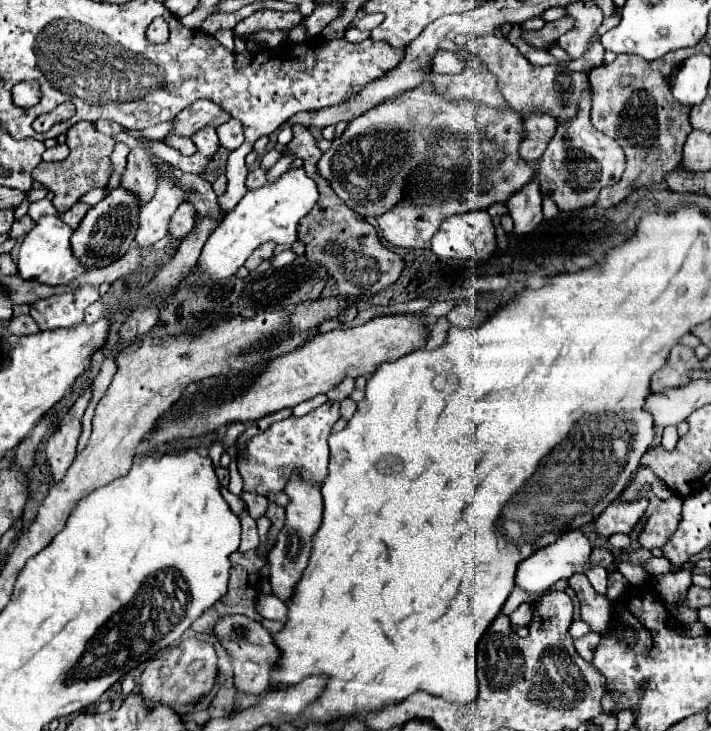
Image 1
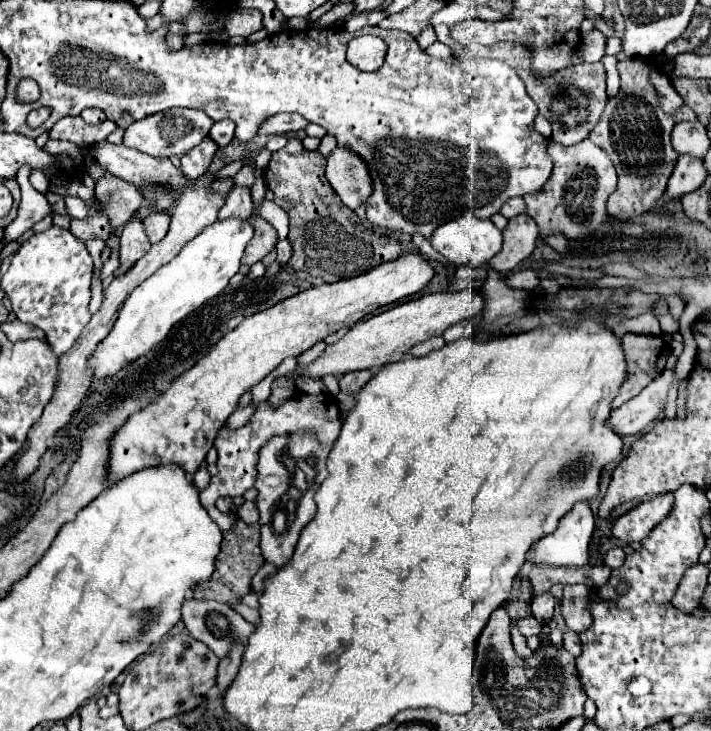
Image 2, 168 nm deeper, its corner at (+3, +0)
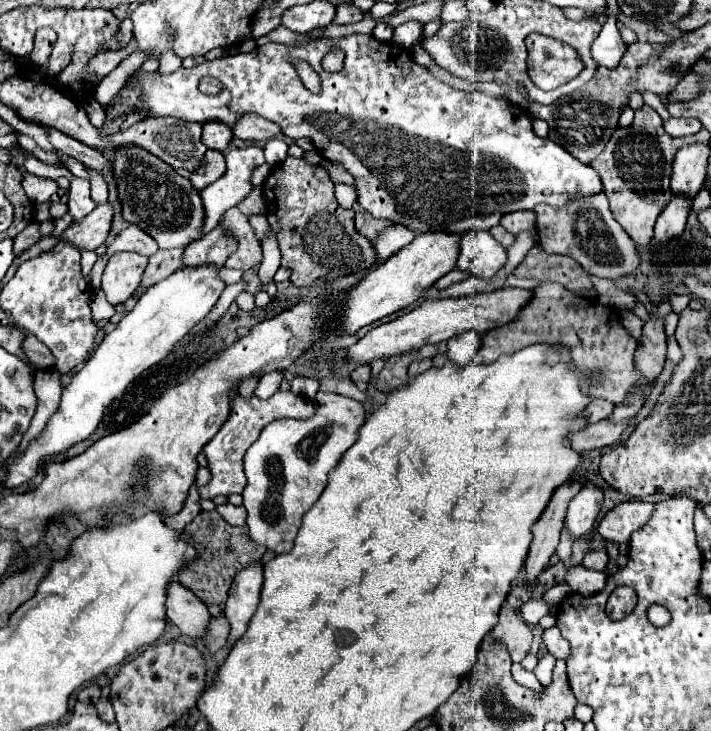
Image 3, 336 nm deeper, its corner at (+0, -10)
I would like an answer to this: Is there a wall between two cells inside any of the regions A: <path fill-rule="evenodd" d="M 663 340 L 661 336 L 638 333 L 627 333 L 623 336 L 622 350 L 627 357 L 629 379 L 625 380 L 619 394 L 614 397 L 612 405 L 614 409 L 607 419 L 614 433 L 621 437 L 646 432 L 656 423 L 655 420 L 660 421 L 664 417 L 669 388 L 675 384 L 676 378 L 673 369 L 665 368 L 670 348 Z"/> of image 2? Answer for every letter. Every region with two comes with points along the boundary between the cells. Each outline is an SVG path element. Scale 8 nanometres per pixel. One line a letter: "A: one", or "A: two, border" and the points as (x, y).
A: two, border (665, 369), (641, 391), (614, 409)

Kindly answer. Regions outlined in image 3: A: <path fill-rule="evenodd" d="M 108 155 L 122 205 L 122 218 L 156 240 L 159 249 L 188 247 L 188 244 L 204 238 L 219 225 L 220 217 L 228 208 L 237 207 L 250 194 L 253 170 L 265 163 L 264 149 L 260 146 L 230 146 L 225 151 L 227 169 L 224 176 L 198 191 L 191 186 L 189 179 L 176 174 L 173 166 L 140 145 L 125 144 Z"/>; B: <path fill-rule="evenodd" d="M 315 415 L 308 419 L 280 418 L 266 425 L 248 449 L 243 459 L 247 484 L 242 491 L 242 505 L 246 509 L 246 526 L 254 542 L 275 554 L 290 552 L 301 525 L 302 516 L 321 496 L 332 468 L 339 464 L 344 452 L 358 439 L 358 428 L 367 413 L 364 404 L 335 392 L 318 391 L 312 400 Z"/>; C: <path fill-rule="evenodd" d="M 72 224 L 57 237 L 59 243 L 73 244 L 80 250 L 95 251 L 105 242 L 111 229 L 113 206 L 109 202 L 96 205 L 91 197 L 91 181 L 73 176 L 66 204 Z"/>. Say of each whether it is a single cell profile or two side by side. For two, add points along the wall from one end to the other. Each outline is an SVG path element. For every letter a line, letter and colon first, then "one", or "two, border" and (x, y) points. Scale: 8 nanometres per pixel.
A: two, border (200, 191), (200, 201), (204, 208), (202, 228), (206, 232)
B: one
C: two, border (97, 205), (84, 217), (72, 221)

